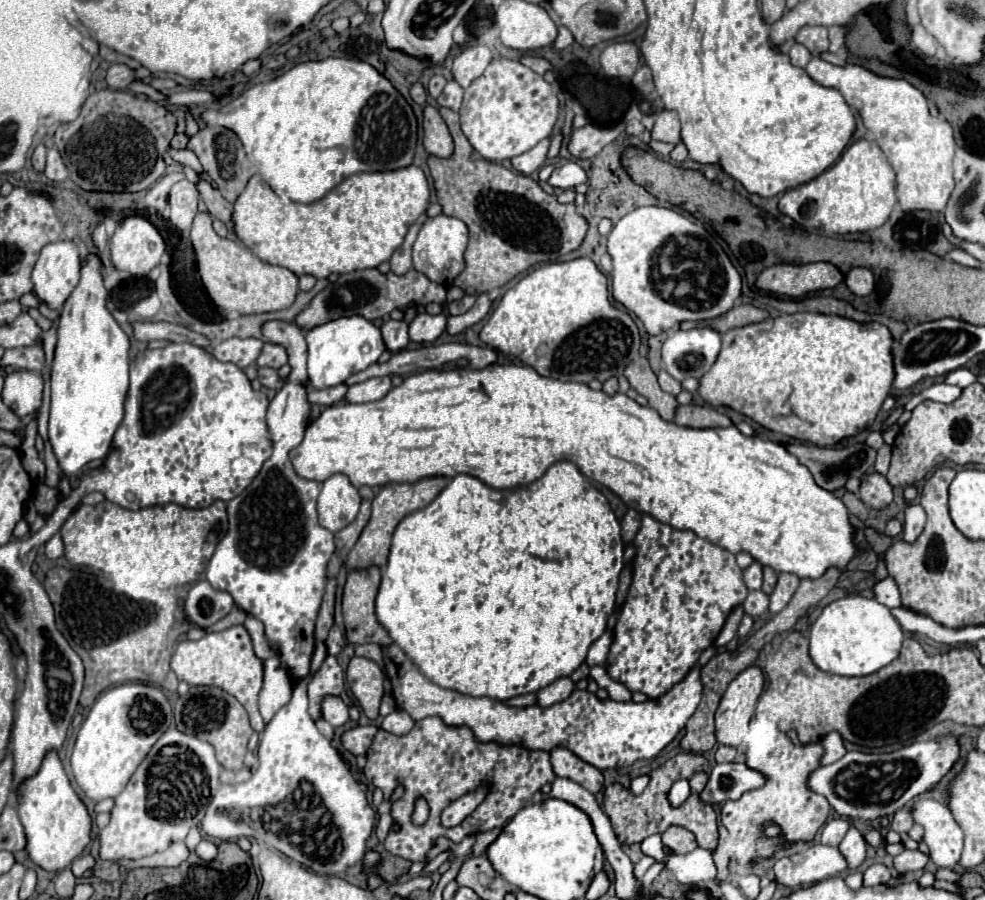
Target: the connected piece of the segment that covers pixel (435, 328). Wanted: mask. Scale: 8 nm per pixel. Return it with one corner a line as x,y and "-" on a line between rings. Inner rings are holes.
418,313
414,321
410,323
410,339
414,343
432,343
434,339
440,337
440,333
446,327
446,315
428,315
428,313

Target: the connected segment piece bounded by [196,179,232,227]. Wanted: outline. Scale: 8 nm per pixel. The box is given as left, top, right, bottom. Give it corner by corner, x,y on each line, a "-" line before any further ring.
200,179
196,183
198,187
198,193
200,193
200,199
204,201
208,213
220,221
224,221
228,227
232,227
232,221
230,221
230,215
232,215
232,203
226,201
220,191
216,187
212,187
206,179

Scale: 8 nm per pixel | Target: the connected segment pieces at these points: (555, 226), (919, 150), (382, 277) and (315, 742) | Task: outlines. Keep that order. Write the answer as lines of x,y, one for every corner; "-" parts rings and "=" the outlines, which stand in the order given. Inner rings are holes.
446,109
446,125
454,139
454,153
446,159
428,155
428,167
442,213
462,219
470,231
464,253
466,267
452,285
460,287
466,295
478,297
506,285
538,263
556,261
560,255
580,247
588,225
576,213
574,203
558,203
532,177
514,173
498,163
472,161
472,145
462,135
456,111
=
812,57
806,65
808,75
824,87
838,89
852,109
858,109
866,129
880,145
898,179
898,201
904,211
944,211
954,189
952,159
956,151
952,127
942,117
932,117
928,101
906,79
878,77
864,67
836,67
820,57
=
362,269
356,273
346,273
340,275
336,283
328,285
324,291
320,291
308,309
304,309
296,317
296,325
304,329
312,329
316,325
328,323
338,317
348,317
348,315
362,315
368,321
382,319
388,315
392,309
406,309
410,305
426,305
430,301
434,303
444,303
446,299
446,287
440,283
434,283
426,279
426,275
410,269
406,275
394,275
390,273
380,273
378,269
=
294,689
290,703
284,705
274,715
274,719
260,733
260,739
268,739
268,743
262,741
258,747
258,757
260,757
258,769
248,781
238,785
222,785
218,789
202,819
202,831
208,837
218,837
224,841
236,841
238,837
250,837
250,839
258,837
262,843
264,839
264,843
268,843
272,849
306,865
318,875
340,875
352,865
356,865
366,851
366,839
372,833
376,811
370,807
364,791
358,787
356,777
344,765
338,751
316,729
314,719
308,713
306,691
-
302,781
312,783
320,799
328,801
328,815
330,815
328,863
314,861
316,857
310,857
306,851
302,851
302,847
292,847
292,839
282,839
280,833
256,831
256,823
248,819
248,813
254,809
264,809
268,805
282,803
288,795
292,795
300,787

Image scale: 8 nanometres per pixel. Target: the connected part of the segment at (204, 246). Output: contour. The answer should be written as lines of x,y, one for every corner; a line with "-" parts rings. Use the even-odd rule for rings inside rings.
198,213
190,231
190,241
196,251
200,279
216,303
224,311
238,311
242,315
280,311
294,303
298,293
298,277
286,269
260,261
248,247
216,235
208,213

